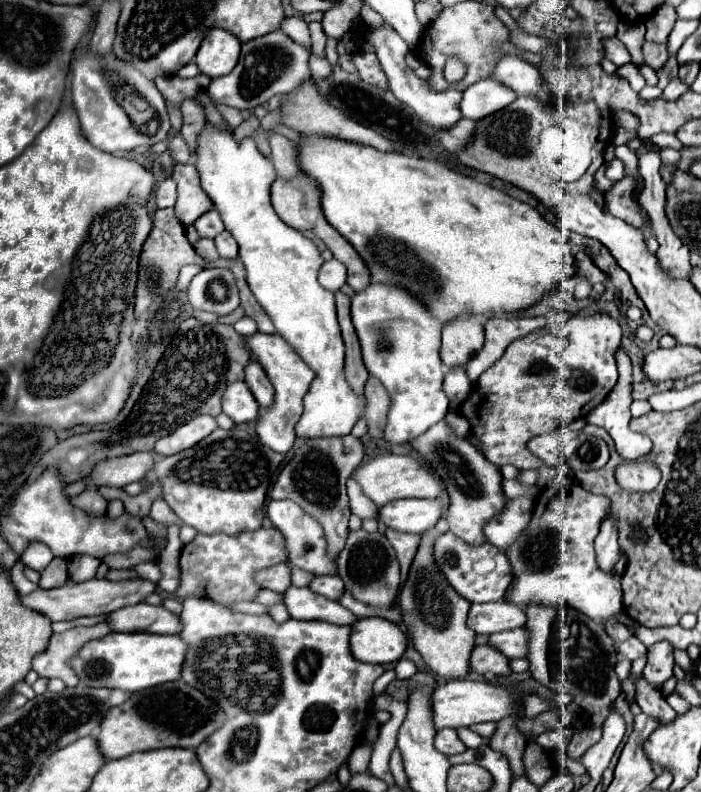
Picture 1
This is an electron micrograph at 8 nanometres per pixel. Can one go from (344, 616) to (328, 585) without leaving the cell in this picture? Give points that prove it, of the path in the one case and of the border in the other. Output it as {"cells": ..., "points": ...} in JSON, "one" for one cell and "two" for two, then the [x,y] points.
{"cells":"two","points":[[308,587],[310,588],[310,590],[313,590],[316,594],[321,594],[322,596],[329,598],[330,600],[338,601]]}

